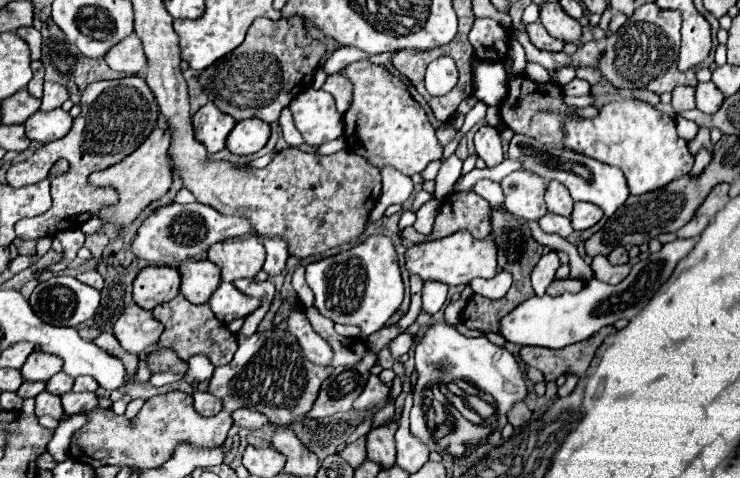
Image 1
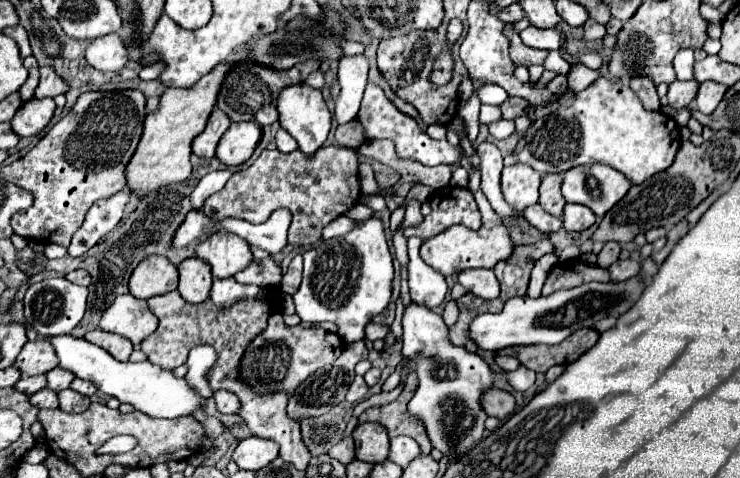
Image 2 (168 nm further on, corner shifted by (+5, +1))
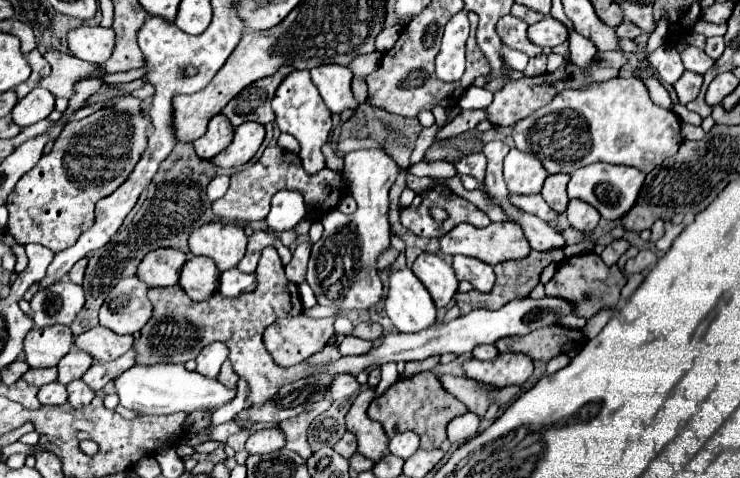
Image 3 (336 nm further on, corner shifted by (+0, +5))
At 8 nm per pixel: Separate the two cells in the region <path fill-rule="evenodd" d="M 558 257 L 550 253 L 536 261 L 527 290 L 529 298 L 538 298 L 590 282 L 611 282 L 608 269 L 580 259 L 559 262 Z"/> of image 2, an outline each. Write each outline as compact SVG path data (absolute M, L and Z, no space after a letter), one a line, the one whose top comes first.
M545 254L534 265L532 269L527 296L529 298L538 298L546 281L546 277L550 273L550 269L559 263L559 256L556 254Z
M580 259L559 262L550 269L541 291L541 295L549 295L558 290L575 288L590 282L611 282L608 269L597 264L589 264Z

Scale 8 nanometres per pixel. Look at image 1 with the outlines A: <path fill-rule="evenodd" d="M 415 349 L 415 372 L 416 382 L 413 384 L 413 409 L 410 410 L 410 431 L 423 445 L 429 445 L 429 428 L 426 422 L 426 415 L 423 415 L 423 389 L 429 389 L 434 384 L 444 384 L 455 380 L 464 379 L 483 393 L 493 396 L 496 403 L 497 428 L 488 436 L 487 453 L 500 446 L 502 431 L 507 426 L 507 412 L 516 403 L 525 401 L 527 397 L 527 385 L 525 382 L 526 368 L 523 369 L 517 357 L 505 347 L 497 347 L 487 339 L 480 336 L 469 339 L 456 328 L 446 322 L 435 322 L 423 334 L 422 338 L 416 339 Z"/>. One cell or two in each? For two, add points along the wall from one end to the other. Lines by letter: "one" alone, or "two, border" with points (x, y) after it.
A: one

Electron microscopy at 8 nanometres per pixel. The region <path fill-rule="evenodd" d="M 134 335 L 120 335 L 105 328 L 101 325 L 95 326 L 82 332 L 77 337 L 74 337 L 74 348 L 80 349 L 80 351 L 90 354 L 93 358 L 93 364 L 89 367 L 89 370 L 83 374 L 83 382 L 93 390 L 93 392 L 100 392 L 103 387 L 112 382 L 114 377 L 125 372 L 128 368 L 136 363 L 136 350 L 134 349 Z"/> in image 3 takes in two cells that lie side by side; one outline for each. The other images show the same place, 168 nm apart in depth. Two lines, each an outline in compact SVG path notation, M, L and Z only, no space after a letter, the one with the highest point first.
M101 325L74 337L74 348L90 354L94 361L114 361L134 347L134 335L120 335Z
M132 347L117 360L109 362L93 361L89 370L83 374L82 379L93 392L98 393L106 384L111 383L114 377L119 376L128 368L132 368L135 363L136 350Z

